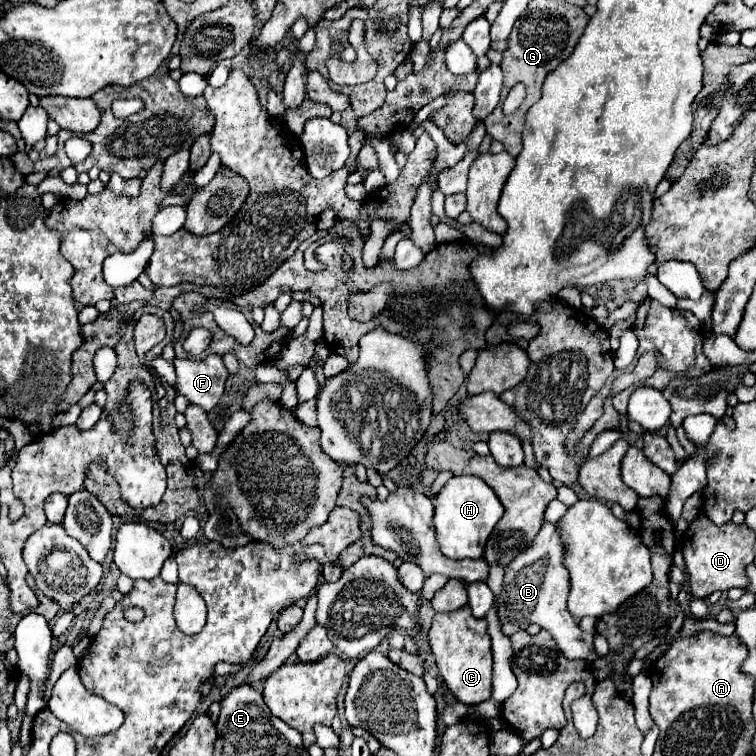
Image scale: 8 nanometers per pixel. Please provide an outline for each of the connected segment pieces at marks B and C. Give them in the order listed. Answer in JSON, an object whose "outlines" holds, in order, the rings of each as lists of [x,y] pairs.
{"outlines":[[[[544,523],[532,545],[522,555],[518,555],[506,569],[504,589],[496,599],[502,631],[506,635],[512,635],[532,623],[538,623],[542,629],[550,631],[560,651],[568,659],[584,659],[588,663],[596,661],[598,657],[594,653],[594,635],[580,631],[578,623],[566,609],[568,591],[570,579],[568,569],[564,567],[564,543],[560,537],[560,527],[556,523]]],[[[462,607],[452,613],[436,613],[430,633],[430,647],[436,657],[438,673],[448,685],[450,693],[466,703],[476,705],[492,695],[492,649],[490,637],[486,635],[486,619],[476,619],[470,607]]]]}

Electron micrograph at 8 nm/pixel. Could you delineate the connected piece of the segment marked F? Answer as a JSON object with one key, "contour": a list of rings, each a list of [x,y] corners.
{"contour":[[[208,355],[202,361],[174,359],[176,367],[176,391],[184,395],[192,405],[212,411],[224,395],[228,371],[220,355]]]}

